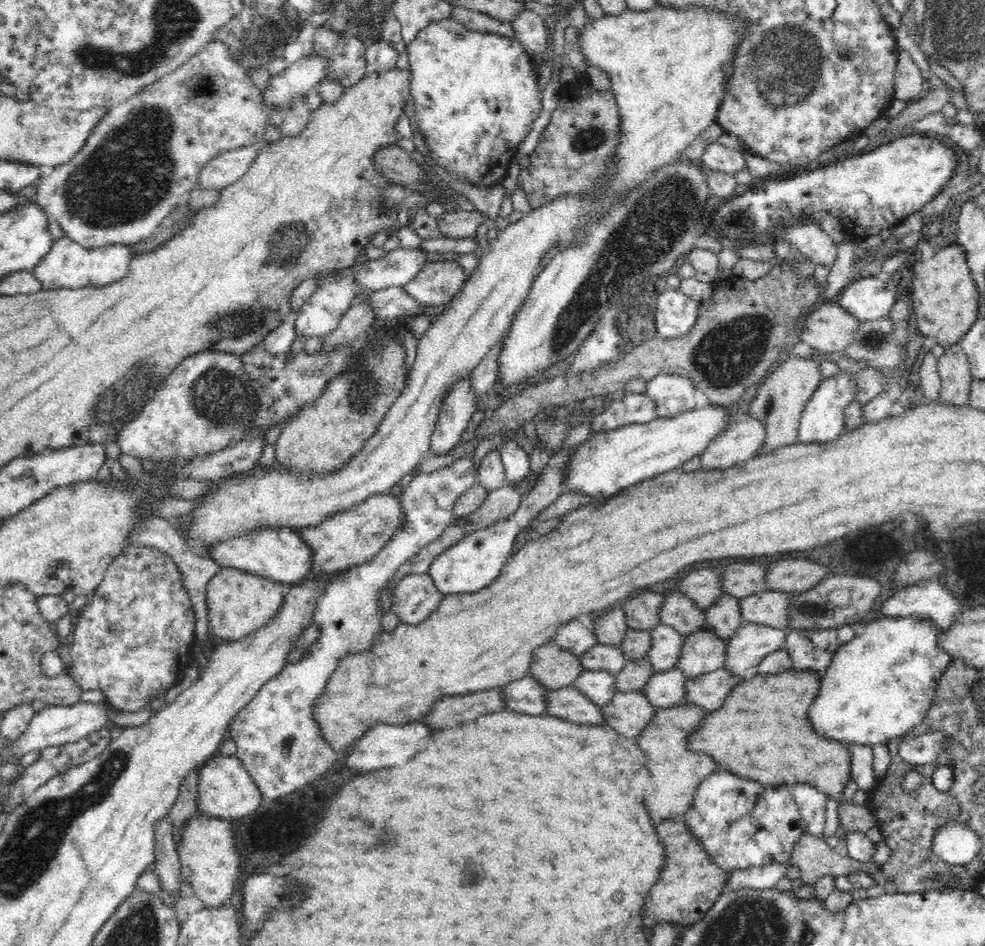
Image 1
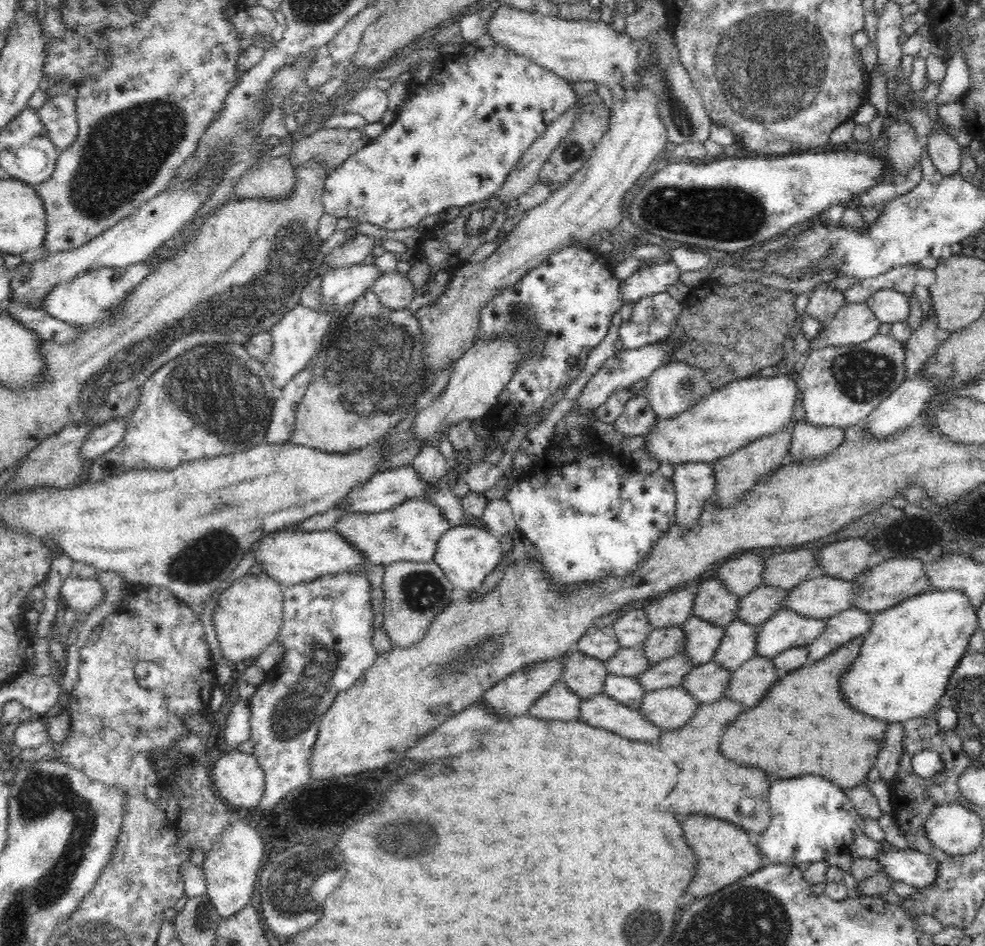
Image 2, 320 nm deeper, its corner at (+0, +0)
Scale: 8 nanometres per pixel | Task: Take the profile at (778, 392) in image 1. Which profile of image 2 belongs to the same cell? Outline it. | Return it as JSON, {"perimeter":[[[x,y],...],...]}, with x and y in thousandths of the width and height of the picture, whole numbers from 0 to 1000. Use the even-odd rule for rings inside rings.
{"perimeter":[[[805,441],[804,446],[796,455],[792,455],[784,461],[774,461],[774,463],[770,463],[770,465],[765,465],[765,467],[761,467],[749,476],[744,476],[743,480],[739,482],[724,486],[722,493],[724,493],[726,503],[726,517],[721,527],[725,534],[731,534],[735,537],[744,535],[757,520],[761,520],[772,507],[782,505],[799,486],[804,456],[809,446]]]}

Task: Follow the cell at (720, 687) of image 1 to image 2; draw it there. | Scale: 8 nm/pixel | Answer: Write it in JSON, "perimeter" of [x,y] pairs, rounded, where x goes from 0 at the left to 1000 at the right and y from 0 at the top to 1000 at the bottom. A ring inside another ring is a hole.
{"perimeter":[[[766,695],[743,709],[735,736],[765,748],[775,736],[794,716],[782,696]]]}

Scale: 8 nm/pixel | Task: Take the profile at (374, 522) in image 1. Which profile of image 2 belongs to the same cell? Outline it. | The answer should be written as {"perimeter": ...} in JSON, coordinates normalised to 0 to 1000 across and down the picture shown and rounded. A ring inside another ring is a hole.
{"perimeter":[[[426,525],[414,529],[388,542],[349,544],[340,554],[341,560],[354,575],[357,575],[376,598],[396,598],[399,594],[439,594],[447,569],[458,558],[455,548],[443,533]]]}

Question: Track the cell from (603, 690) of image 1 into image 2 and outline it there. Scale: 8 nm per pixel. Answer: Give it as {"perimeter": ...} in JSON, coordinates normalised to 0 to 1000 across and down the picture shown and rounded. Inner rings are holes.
{"perimeter":[[[624,712],[615,715],[612,732],[643,749],[650,749],[652,738],[657,733],[648,716],[625,715]]]}

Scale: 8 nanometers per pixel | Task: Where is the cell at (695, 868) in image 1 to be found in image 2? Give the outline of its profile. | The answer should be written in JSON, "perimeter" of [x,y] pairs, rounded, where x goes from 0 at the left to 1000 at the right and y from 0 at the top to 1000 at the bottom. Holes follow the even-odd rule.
{"perimeter":[[[701,863],[692,869],[692,875],[698,892],[709,905],[707,930],[703,930],[698,945],[705,945],[709,949],[719,947],[723,943],[733,941],[735,937],[749,932],[755,926],[770,922],[778,912],[772,897],[768,895],[768,889],[764,890],[755,876],[739,868],[717,863]]]}

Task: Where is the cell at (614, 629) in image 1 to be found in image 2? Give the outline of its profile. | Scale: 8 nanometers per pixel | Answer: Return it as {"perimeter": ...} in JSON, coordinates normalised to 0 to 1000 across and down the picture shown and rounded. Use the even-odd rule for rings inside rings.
{"perimeter":[[[652,643],[632,647],[632,650],[622,660],[622,664],[628,683],[643,685],[654,680],[661,668],[662,662],[658,658],[655,644]]]}

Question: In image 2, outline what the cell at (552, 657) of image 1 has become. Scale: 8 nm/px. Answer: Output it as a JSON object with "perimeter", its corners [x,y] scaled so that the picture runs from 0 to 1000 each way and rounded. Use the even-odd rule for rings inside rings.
{"perimeter":[[[584,684],[575,690],[571,720],[592,739],[611,733],[616,714],[613,699],[594,692]]]}

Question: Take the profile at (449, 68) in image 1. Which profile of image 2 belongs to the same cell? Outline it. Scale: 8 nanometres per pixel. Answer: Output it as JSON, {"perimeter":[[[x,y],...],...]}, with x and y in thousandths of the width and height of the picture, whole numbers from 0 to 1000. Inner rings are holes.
{"perimeter":[[[502,47],[477,58],[466,56],[447,59],[443,63],[436,64],[436,67],[422,68],[416,72],[415,76],[418,81],[413,87],[414,99],[410,110],[402,117],[401,127],[383,146],[377,147],[375,151],[365,155],[359,163],[352,165],[353,167],[347,171],[345,178],[337,180],[335,186],[331,188],[326,212],[330,224],[333,224],[333,226],[341,230],[356,230],[365,236],[376,235],[376,237],[382,237],[382,239],[392,243],[406,243],[408,241],[418,241],[418,239],[425,241],[425,235],[435,227],[445,227],[457,218],[465,218],[470,221],[475,217],[491,212],[497,207],[504,206],[504,203],[510,199],[520,180],[530,168],[530,164],[540,154],[543,148],[550,144],[554,134],[558,133],[558,130],[569,119],[581,114],[588,106],[588,103],[580,93],[579,86],[550,72],[550,70],[546,70],[546,68],[540,67],[538,62],[526,59],[526,57],[512,49]]]}

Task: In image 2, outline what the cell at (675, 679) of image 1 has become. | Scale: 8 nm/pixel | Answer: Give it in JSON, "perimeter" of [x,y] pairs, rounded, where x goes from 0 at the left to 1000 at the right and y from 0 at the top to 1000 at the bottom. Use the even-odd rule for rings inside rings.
{"perimeter":[[[722,699],[709,703],[692,719],[692,726],[707,737],[710,744],[721,744],[731,740],[739,729],[743,709]]]}

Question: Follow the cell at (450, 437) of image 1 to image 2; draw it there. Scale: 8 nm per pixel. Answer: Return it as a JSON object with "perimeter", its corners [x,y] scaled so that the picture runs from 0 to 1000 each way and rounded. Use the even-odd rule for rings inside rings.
{"perimeter":[[[445,470],[429,473],[421,482],[418,492],[425,505],[436,514],[443,514],[457,497],[457,486],[447,479]]]}

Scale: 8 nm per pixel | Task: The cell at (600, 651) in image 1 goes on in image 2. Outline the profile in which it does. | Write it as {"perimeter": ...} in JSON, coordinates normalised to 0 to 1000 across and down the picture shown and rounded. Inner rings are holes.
{"perimeter":[[[648,681],[643,685],[630,684],[619,698],[615,698],[614,703],[617,714],[648,716],[662,702],[658,699],[652,682]]]}

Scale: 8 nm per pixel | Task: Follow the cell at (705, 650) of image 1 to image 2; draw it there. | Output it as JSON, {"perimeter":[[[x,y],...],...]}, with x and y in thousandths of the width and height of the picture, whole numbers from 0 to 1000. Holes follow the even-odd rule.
{"perimeter":[[[746,654],[735,666],[725,700],[741,709],[749,708],[753,702],[769,695],[768,677],[771,661]]]}

